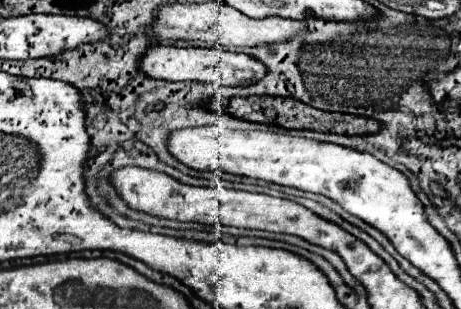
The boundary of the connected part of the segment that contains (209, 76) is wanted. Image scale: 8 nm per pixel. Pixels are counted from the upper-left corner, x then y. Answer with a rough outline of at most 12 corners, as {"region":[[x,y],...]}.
{"region":[[153,44],[139,70],[155,80],[241,86],[267,68],[221,48]]}

